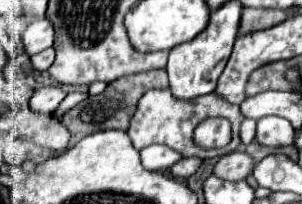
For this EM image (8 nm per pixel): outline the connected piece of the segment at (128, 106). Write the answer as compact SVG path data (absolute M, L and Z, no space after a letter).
M155 70L155 72L139 72L135 76L125 76L125 78L119 78L115 82L111 82L103 94L99 96L89 96L87 100L79 102L77 106L73 106L69 112L65 112L63 116L55 116L53 118L57 122L61 122L69 132L71 132L71 140L69 140L69 146L73 146L75 142L79 142L81 138L85 138L87 134L93 134L93 132L99 132L99 130L109 130L109 128L115 128L115 130L127 130L127 124L131 120L131 114L135 112L135 106L139 102L139 98L147 92L147 90L153 90L153 88L163 88L163 86L169 86L167 82L167 74L165 70Z

